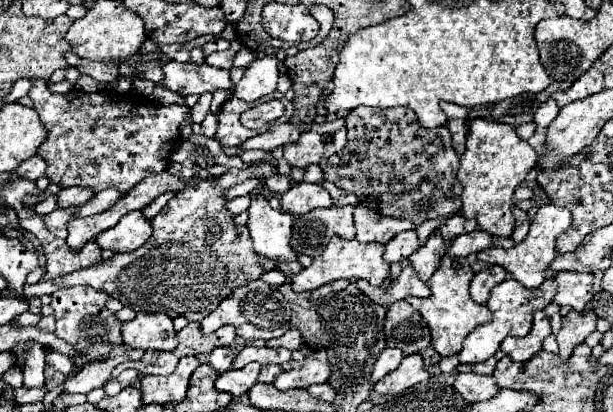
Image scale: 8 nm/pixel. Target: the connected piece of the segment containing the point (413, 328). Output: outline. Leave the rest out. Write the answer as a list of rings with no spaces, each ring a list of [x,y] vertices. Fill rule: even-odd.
[[[397,301],[387,307],[385,339],[389,347],[397,347],[403,355],[419,353],[431,345],[431,333],[425,319],[407,301]]]

